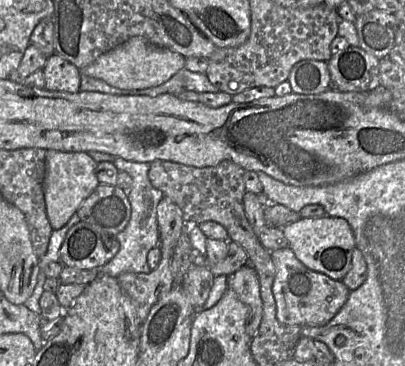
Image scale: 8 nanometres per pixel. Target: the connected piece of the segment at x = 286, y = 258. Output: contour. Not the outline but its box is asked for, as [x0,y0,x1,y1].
[271,248,350,327]

